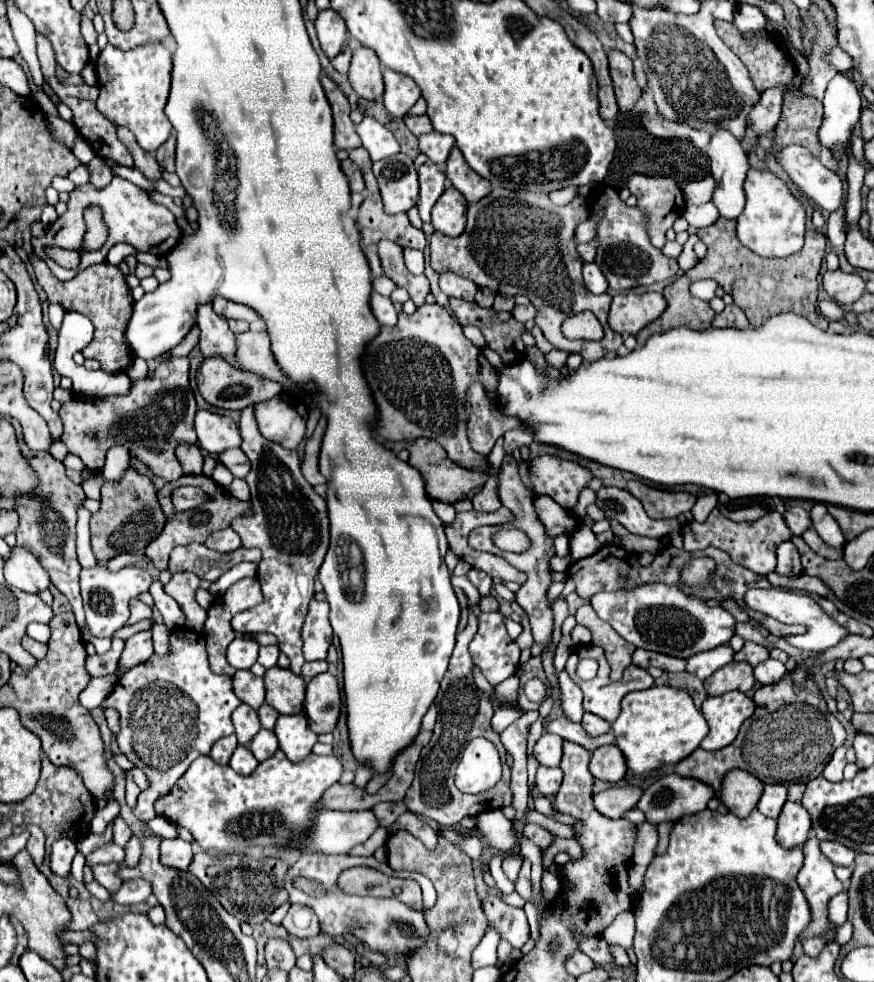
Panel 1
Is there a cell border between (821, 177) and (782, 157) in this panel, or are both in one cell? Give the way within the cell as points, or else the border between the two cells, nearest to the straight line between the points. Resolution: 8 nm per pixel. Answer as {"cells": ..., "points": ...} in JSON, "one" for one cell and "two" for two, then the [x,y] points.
{"cells":"one","points":[[802,169]]}

